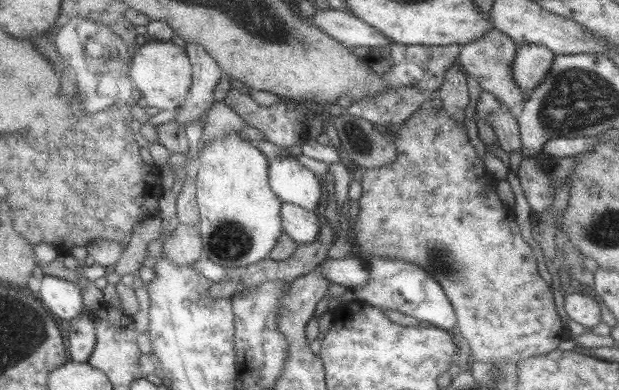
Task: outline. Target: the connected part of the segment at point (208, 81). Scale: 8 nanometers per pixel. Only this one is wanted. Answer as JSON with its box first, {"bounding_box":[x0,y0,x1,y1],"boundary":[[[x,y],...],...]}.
{"bounding_box":[173,41,223,125],"boundary":[[[185,41],[184,51],[191,63],[192,75],[189,94],[177,107],[173,117],[173,121],[181,125],[195,120],[203,122],[205,112],[214,102],[213,88],[223,75],[223,72],[217,68],[217,64],[211,60],[211,56],[205,54],[205,50],[199,44]]]}

